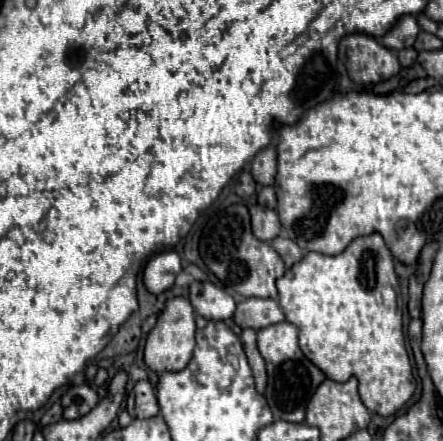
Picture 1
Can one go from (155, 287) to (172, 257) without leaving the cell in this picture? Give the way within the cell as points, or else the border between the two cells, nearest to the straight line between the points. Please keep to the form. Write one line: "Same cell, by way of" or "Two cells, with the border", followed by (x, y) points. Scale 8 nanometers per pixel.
Same cell, by way of (158, 263)

